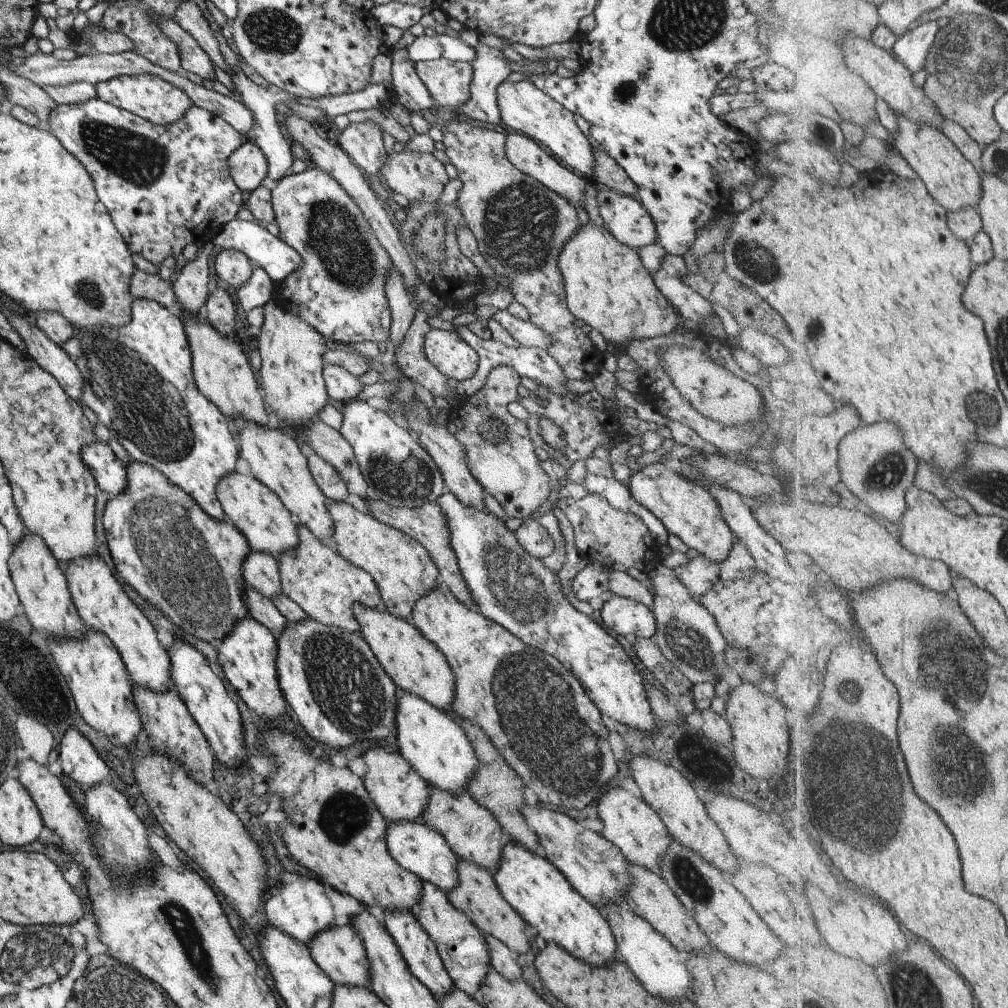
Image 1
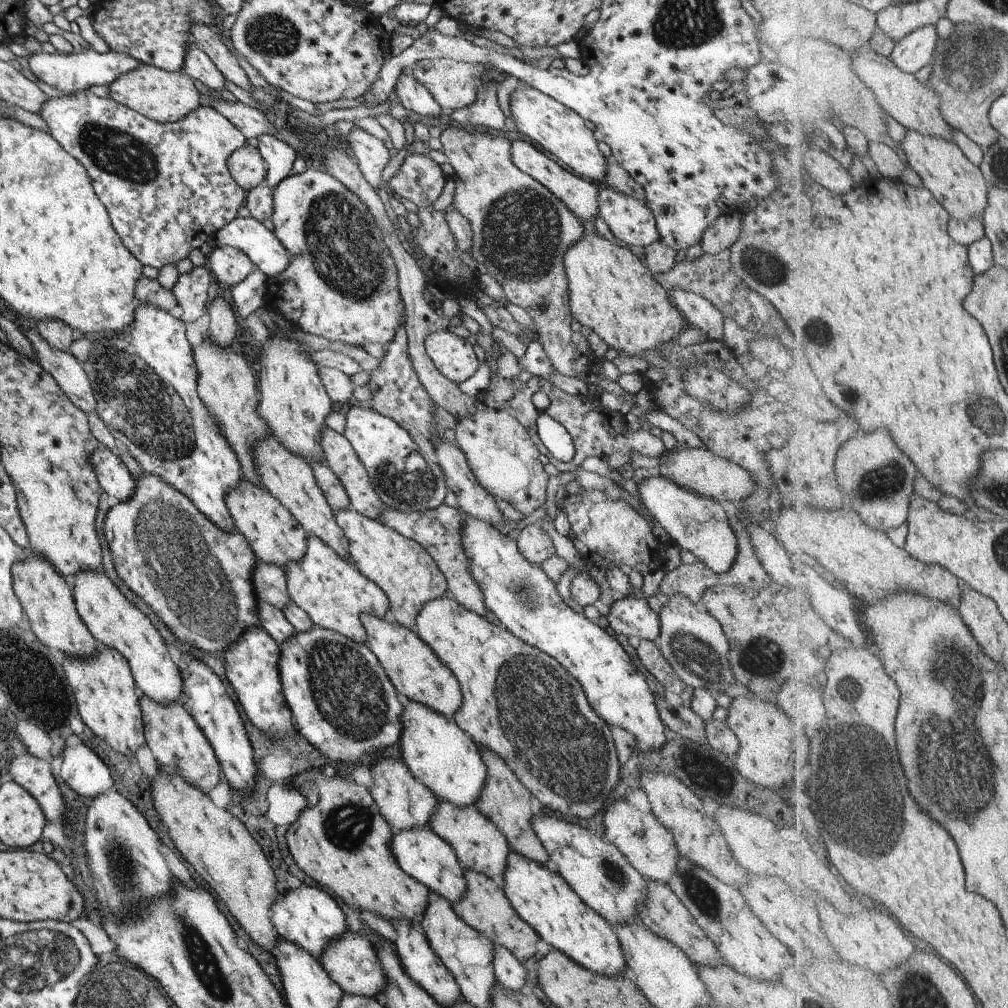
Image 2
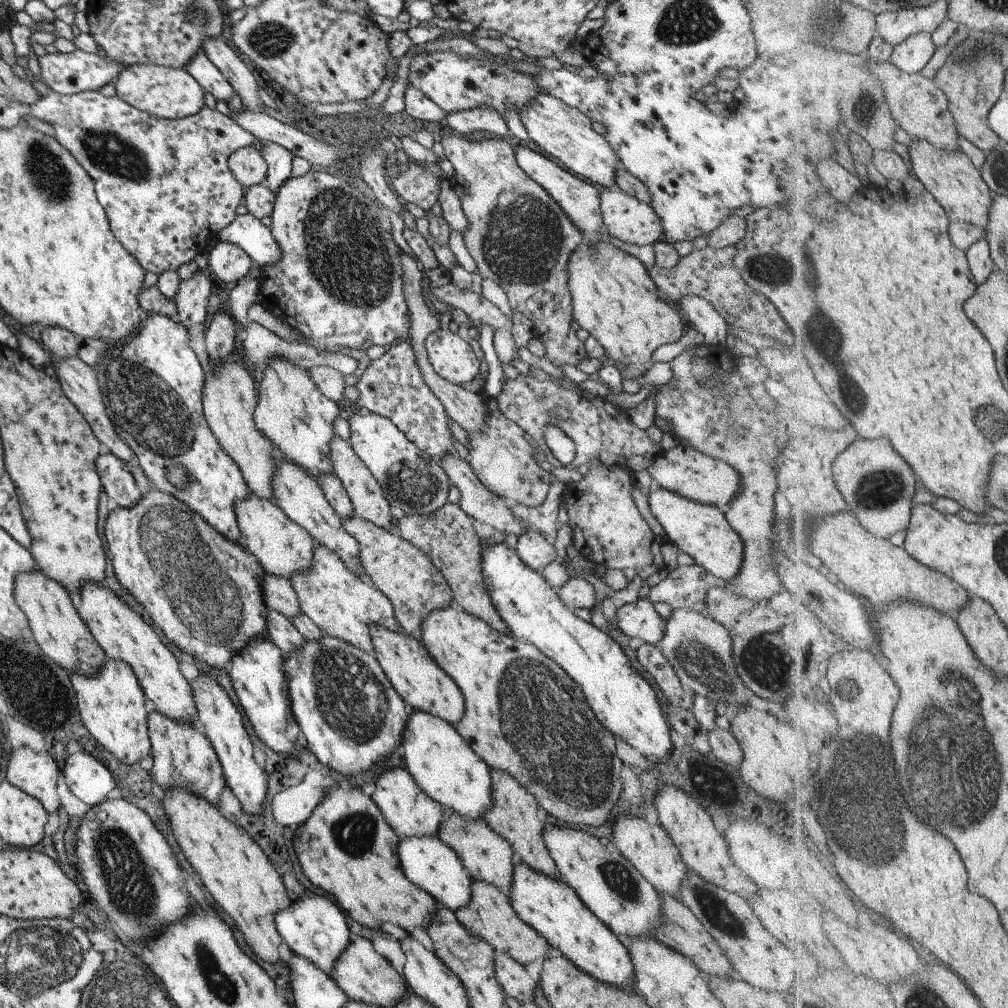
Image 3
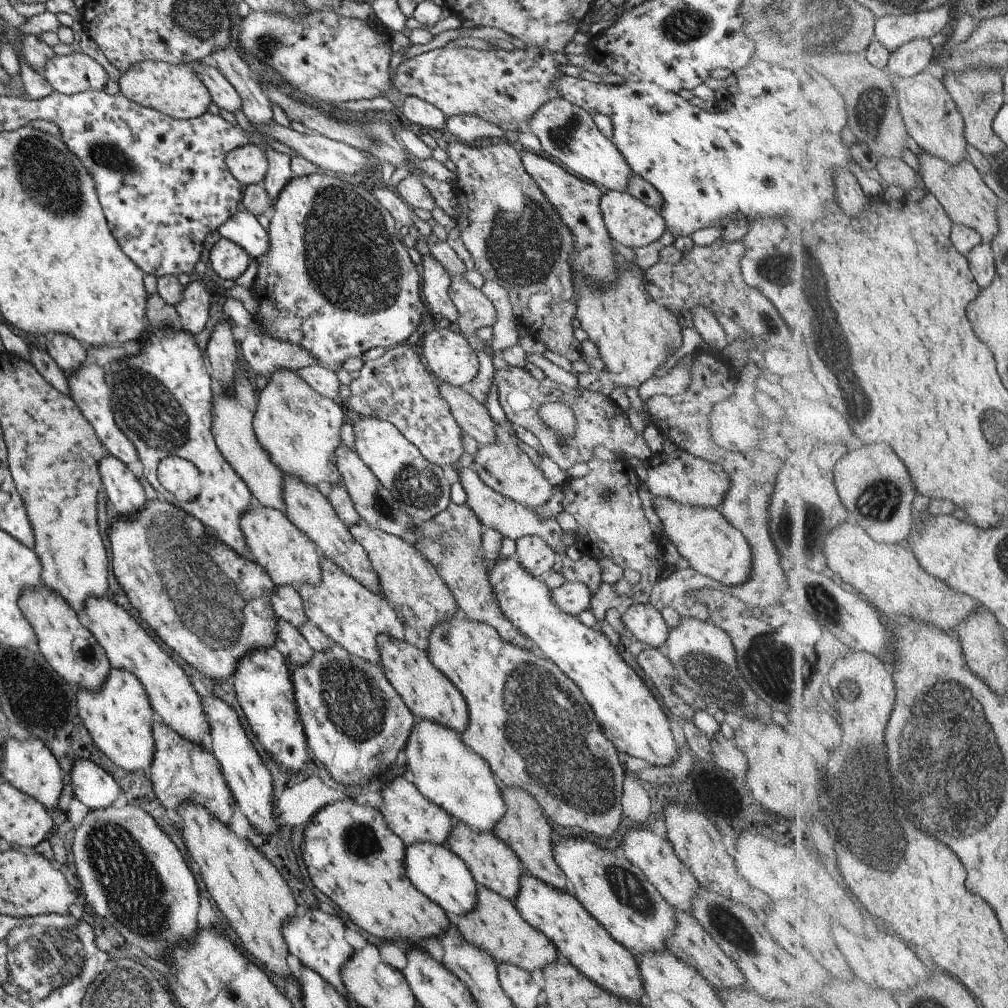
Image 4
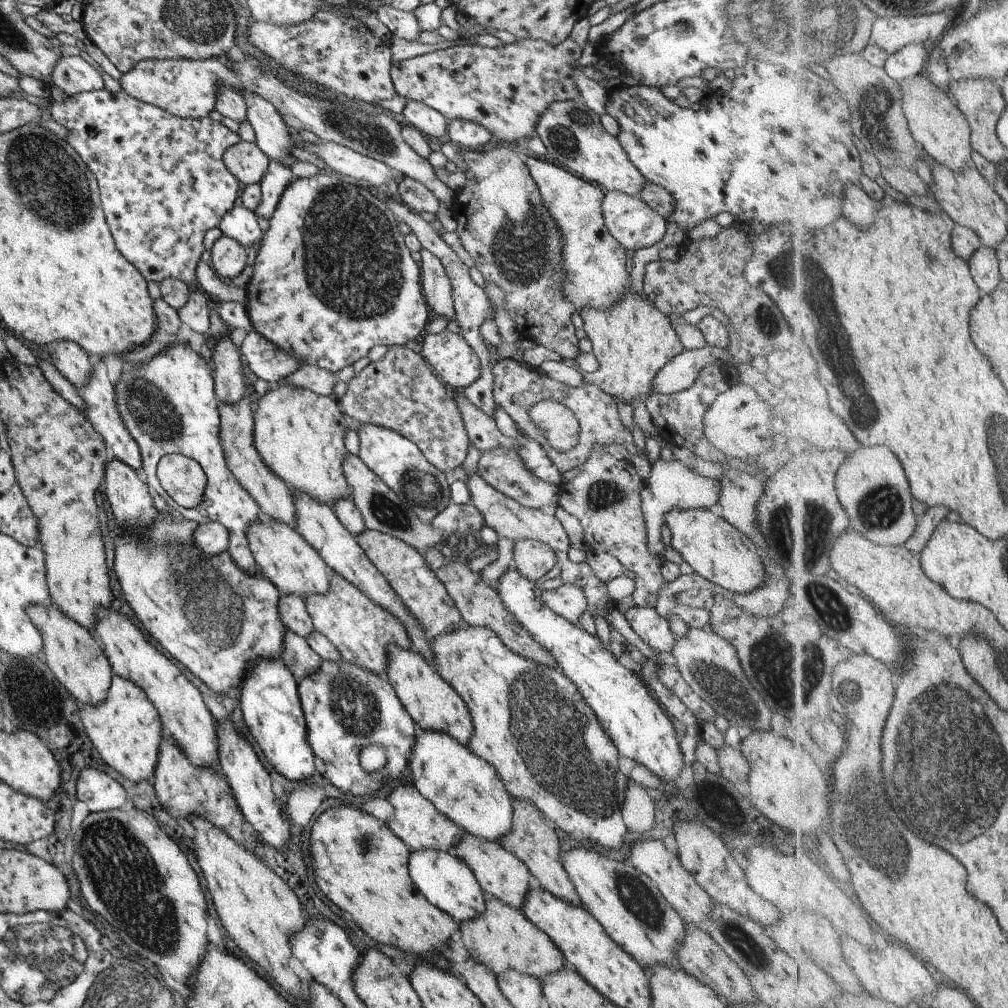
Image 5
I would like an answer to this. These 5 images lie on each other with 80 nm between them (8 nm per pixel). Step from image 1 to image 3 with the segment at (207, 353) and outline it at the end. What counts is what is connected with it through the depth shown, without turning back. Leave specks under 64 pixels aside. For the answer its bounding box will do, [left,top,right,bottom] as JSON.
[200,358,276,501]

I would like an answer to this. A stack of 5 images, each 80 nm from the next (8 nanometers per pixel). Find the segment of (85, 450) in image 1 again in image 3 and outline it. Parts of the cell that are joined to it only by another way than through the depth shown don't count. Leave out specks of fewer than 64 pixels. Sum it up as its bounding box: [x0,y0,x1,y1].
[94,450,142,508]

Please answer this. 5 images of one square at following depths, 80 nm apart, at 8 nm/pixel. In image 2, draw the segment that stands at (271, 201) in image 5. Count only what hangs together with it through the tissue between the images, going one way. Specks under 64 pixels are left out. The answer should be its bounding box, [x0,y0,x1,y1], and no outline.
[253,133,296,189]

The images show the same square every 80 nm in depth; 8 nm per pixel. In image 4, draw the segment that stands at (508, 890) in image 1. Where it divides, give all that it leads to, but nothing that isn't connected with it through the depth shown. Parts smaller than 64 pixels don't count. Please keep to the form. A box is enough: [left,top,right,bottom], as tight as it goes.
[512,874,644,1002]

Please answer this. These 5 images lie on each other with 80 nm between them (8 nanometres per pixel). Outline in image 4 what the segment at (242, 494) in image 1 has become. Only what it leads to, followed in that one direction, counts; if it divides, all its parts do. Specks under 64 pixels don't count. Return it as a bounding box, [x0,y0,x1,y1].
[238,501,321,586]

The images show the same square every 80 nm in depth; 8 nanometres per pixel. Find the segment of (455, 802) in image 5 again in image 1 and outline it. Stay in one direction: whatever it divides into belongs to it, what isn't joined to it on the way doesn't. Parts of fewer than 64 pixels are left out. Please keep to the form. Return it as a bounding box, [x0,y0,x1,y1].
[395,690,476,795]

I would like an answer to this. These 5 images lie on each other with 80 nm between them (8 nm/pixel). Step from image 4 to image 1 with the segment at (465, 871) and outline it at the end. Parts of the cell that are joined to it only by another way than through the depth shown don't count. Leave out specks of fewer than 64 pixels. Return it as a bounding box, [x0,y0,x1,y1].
[385,818,456,892]

